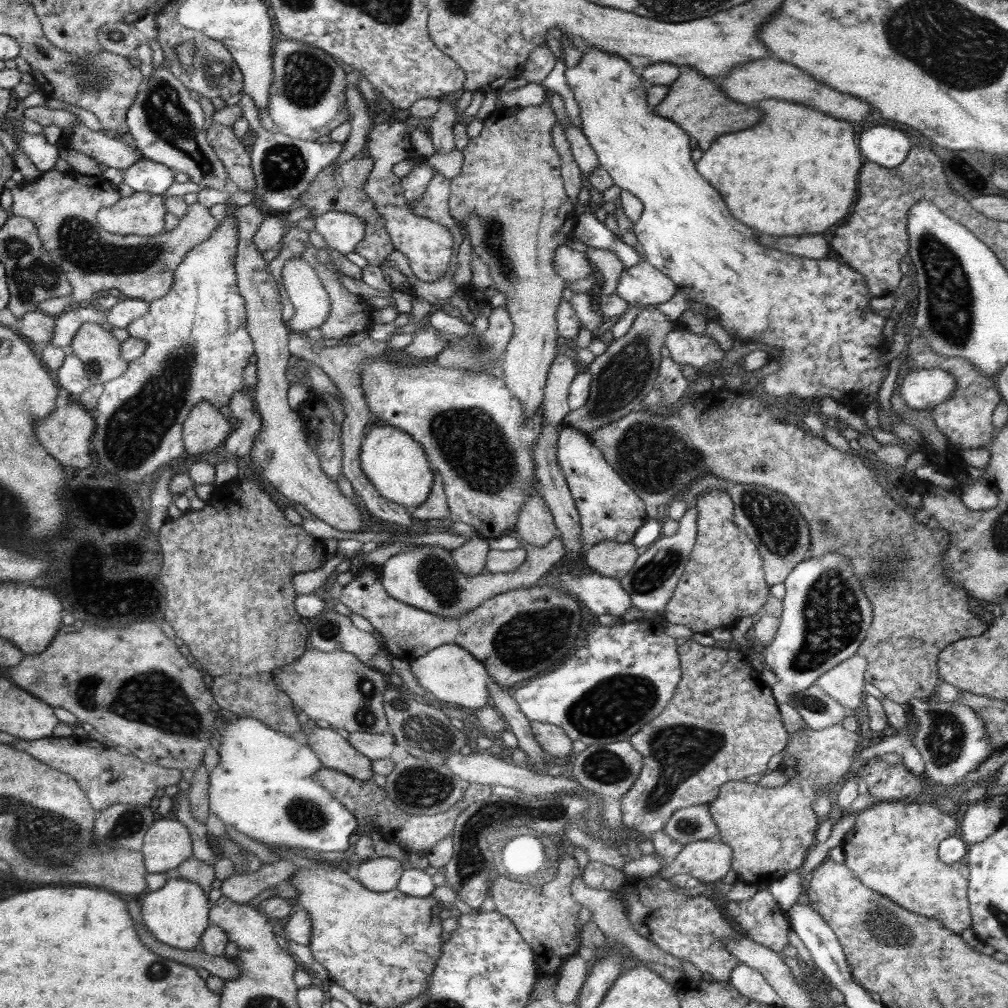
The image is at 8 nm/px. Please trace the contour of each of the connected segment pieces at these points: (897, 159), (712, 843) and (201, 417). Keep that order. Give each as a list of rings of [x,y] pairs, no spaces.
[[[874,126],[862,132],[858,146],[866,160],[886,168],[902,164],[913,147],[904,132],[886,126]]]
[[[717,839],[698,840],[683,846],[676,858],[661,868],[658,875],[668,881],[679,874],[688,874],[705,884],[721,882],[732,870],[732,850]]]
[[[200,402],[190,409],[182,428],[182,440],[188,454],[214,450],[230,434],[230,422],[220,409]]]

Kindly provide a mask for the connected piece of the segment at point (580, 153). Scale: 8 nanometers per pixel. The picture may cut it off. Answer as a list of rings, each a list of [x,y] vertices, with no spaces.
[[[566,120],[566,125],[563,126],[564,134],[570,142],[571,151],[574,157],[574,161],[578,163],[580,172],[589,178],[590,173],[600,166],[596,152],[590,146],[586,135],[580,127],[576,127],[571,120]]]

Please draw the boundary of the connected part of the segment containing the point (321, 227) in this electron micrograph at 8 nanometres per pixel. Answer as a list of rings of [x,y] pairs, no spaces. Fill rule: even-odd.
[[[330,211],[324,214],[318,215],[315,220],[315,231],[324,238],[329,248],[338,250],[342,254],[350,254],[354,252],[356,244],[364,238],[364,219],[350,214],[348,212]]]

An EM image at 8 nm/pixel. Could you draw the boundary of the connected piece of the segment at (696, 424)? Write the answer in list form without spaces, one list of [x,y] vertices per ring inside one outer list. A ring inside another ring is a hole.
[[[712,388],[707,392],[700,394],[699,400],[695,403],[695,406],[689,405],[689,401],[677,410],[676,414],[652,414],[647,411],[646,407],[638,412],[629,412],[624,417],[620,417],[614,422],[604,424],[600,428],[596,428],[592,434],[590,434],[591,440],[596,448],[600,448],[602,457],[608,462],[609,466],[614,468],[614,471],[620,475],[620,478],[624,480],[630,488],[644,501],[645,511],[650,519],[655,519],[658,516],[658,508],[660,506],[668,506],[673,500],[678,498],[678,492],[683,492],[683,489],[689,486],[690,482],[704,472],[720,477],[730,483],[736,484],[758,484],[758,486],[765,486],[770,490],[776,490],[784,496],[788,496],[794,503],[794,506],[800,510],[800,514],[804,516],[810,530],[810,542],[812,556],[824,556],[828,552],[838,552],[838,554],[844,554],[850,568],[854,570],[854,574],[858,576],[858,580],[862,582],[862,590],[864,594],[868,596],[870,604],[872,604],[872,612],[874,612],[874,618],[872,618],[872,626],[868,630],[868,636],[861,642],[858,647],[857,654],[863,656],[868,664],[864,674],[865,680],[873,684],[884,694],[884,696],[894,700],[898,704],[904,704],[911,700],[930,698],[935,688],[940,683],[938,674],[938,656],[940,652],[944,650],[949,644],[956,642],[957,640],[966,637],[975,637],[981,635],[986,629],[986,625],[979,623],[976,619],[970,617],[970,610],[968,605],[968,593],[962,589],[962,587],[956,587],[950,579],[948,579],[948,573],[946,573],[946,565],[944,565],[944,550],[948,548],[950,544],[950,535],[948,531],[940,528],[928,528],[924,523],[918,523],[914,514],[910,514],[901,507],[896,500],[888,493],[888,490],[880,484],[876,479],[875,472],[872,472],[869,466],[866,466],[865,462],[859,458],[854,452],[848,452],[848,450],[840,450],[838,447],[832,445],[829,441],[820,439],[816,435],[807,431],[807,429],[796,418],[786,418],[786,420],[780,420],[780,418],[774,418],[770,412],[766,412],[766,407],[763,406],[760,399],[754,396],[746,396],[740,394],[728,388],[715,389]]]

